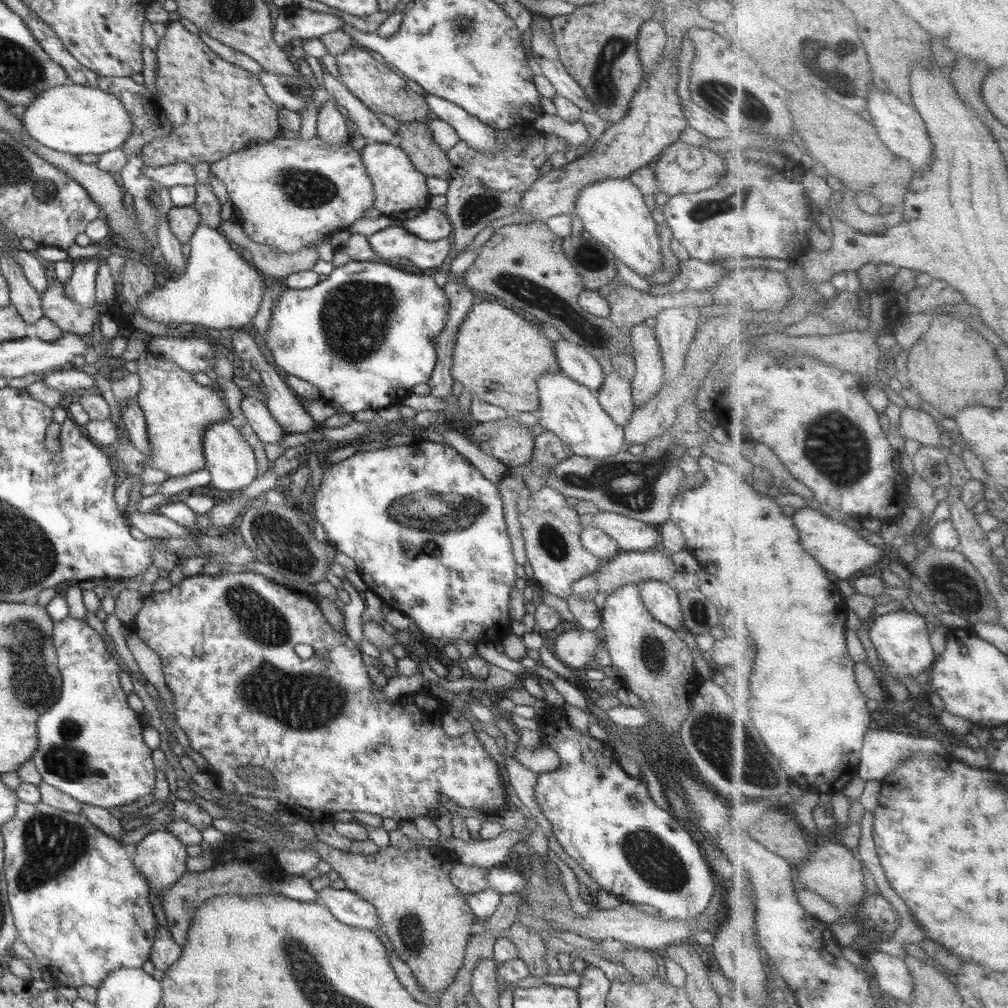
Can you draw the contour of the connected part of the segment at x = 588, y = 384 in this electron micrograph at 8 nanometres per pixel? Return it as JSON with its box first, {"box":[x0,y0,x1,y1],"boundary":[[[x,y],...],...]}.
{"box":[555,340,605,391],"boundary":[[[568,340],[555,342],[555,356],[560,371],[578,384],[590,390],[598,391],[605,379],[604,370],[597,359],[586,349]]]}

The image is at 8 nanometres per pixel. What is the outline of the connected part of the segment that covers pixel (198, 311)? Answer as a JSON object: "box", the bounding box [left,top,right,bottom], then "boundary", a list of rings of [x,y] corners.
{"box":[138,224,271,330],"boundary":[[[201,224],[189,243],[192,248],[190,248],[185,272],[172,280],[162,281],[162,286],[150,292],[144,300],[140,300],[138,313],[144,315],[144,318],[149,321],[162,324],[187,322],[216,328],[216,330],[226,330],[226,328],[245,330],[251,325],[250,320],[258,314],[262,296],[271,282],[263,278],[254,266],[250,266],[239,250],[226,239],[226,236],[221,234],[220,229],[209,228]]]}

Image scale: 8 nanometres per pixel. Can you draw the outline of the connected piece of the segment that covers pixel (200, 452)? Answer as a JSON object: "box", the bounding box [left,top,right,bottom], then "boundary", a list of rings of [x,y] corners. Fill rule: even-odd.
{"box":[135,340,228,478],"boundary":[[[148,340],[145,343],[147,351],[137,359],[141,387],[135,399],[148,425],[148,466],[163,470],[169,478],[198,472],[206,464],[202,432],[206,432],[210,424],[228,419],[228,405],[218,388],[199,384],[192,373],[170,359],[153,354],[148,350]]]}

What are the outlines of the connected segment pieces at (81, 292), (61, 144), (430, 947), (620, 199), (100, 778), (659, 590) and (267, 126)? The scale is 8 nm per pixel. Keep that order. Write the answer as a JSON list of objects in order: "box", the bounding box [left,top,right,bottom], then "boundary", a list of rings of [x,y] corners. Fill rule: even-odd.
[{"box":[64,256,102,308],"boundary":[[[98,256],[81,258],[74,263],[73,274],[70,281],[64,285],[65,293],[82,306],[95,308],[96,278],[98,268],[102,262]]]},{"box":[21,82,134,155],"boundary":[[[72,82],[40,92],[28,104],[21,119],[24,131],[35,142],[73,155],[104,154],[110,150],[118,150],[134,128],[130,111],[117,96],[86,84]]]},{"box":[308,839,478,1000],"boundary":[[[320,839],[308,843],[344,880],[346,889],[374,905],[380,929],[391,940],[398,957],[408,964],[418,985],[439,1000],[464,964],[471,926],[478,921],[464,893],[450,882],[454,858],[436,856],[432,849],[412,847],[402,851],[392,845],[364,856],[338,850]]]},{"box":[572,177,663,277],"boundary":[[[611,177],[598,180],[578,192],[577,204],[572,213],[582,220],[584,231],[604,244],[618,260],[640,277],[648,277],[663,271],[662,252],[657,239],[657,224],[654,213],[644,202],[643,194],[629,178]]]},{"box":[31,615,156,811],"boundary":[[[70,615],[54,623],[52,640],[58,656],[61,694],[56,704],[44,712],[36,724],[39,746],[31,761],[36,765],[42,780],[83,804],[111,811],[148,796],[154,791],[156,782],[153,751],[143,740],[144,725],[139,714],[130,708],[126,692],[120,686],[121,670],[116,658],[108,652],[98,631],[86,621]]]},{"box":[636,580,685,630],"boundary":[[[644,580],[636,583],[640,589],[640,599],[650,614],[663,625],[678,630],[685,630],[684,615],[678,600],[678,591],[667,582]]]},{"box":[142,21,282,168],"boundary":[[[169,21],[166,34],[158,38],[156,48],[157,72],[155,102],[161,114],[170,119],[170,134],[158,136],[156,140],[144,144],[142,159],[146,166],[158,168],[169,164],[186,162],[194,166],[197,162],[212,163],[230,152],[242,150],[246,144],[256,140],[274,140],[282,131],[278,120],[279,105],[266,94],[258,74],[230,63],[216,55],[199,36],[188,31],[180,21]]]}]

